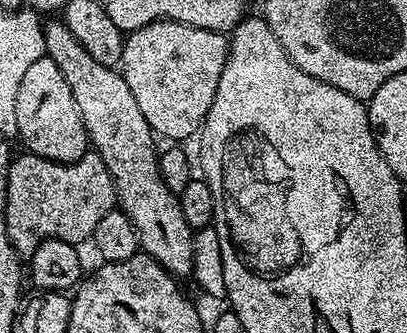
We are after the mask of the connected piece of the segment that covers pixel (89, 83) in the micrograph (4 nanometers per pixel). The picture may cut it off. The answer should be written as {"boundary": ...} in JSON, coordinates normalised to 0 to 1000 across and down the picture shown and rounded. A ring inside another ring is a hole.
{"boundary":[[[120,60],[103,87],[113,165],[147,198],[167,270],[177,270],[177,294],[187,294],[219,429],[275,523],[287,610],[324,667],[346,754],[393,787],[430,835],[464,832],[477,811],[477,697],[462,667],[452,667],[435,586],[403,553],[388,508],[393,456],[386,441],[378,447],[383,411],[364,366],[354,366],[354,342],[344,342],[314,246],[305,246],[290,204],[246,198],[246,186],[197,138],[160,60]]]}

